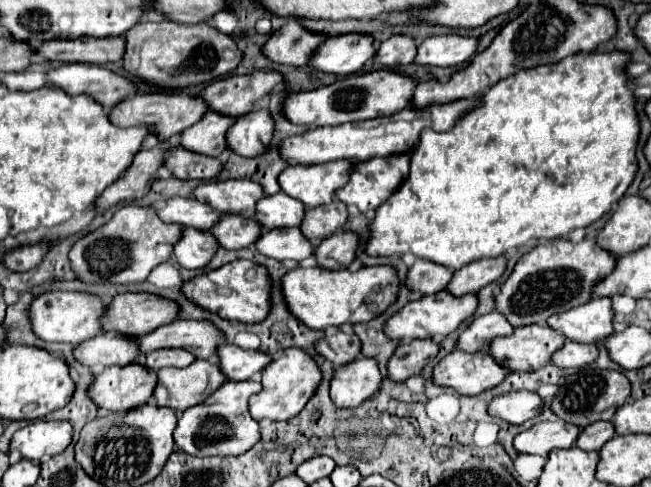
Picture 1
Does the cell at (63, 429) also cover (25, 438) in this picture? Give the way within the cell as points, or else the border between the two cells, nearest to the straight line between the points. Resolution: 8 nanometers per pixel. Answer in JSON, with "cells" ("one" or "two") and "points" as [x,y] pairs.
{"cells":"one","points":[[27,441]]}

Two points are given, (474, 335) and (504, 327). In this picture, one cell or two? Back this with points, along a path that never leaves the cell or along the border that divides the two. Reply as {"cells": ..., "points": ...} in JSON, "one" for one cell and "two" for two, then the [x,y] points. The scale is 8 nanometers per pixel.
{"cells":"one","points":[[473,333]]}

